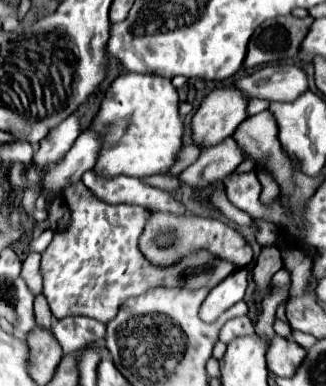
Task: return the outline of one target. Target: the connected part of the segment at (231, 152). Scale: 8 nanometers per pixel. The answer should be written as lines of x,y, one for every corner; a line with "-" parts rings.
227,137
215,147
205,147
199,159
179,173
179,181
181,185
187,185
191,189
203,189
215,185
221,179
225,179
229,171
233,171
243,159
245,155
237,147
235,139

